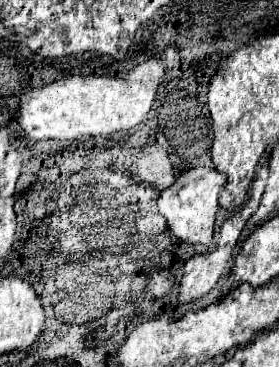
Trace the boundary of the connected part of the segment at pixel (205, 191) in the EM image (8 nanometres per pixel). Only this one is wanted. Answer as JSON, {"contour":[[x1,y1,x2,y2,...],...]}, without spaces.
{"contour":[[212,161,206,165,198,165,194,169,188,169,182,175,178,175,174,185,164,189,158,199,158,209,166,217,170,231,178,239,182,239,190,245,198,245,198,243,208,245,214,235,218,197,220,197,224,185,226,185,226,173,216,171]]}

